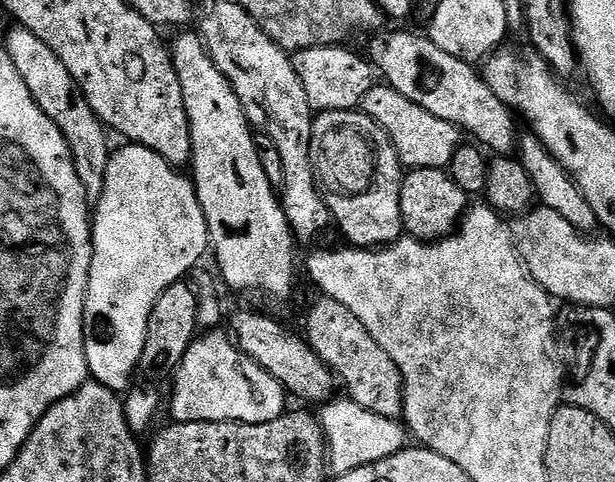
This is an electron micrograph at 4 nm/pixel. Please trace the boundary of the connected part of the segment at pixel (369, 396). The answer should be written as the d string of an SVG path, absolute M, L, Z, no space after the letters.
M318 294L315 297L306 312L304 331L304 339L310 349L334 373L337 383L346 387L345 395L349 399L364 406L364 410L372 410L372 414L398 420L402 416L402 375L396 362L388 358L380 342L368 334L368 326L364 326L348 306L330 296Z

